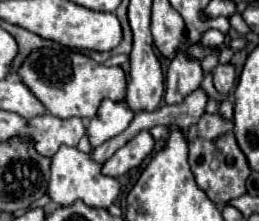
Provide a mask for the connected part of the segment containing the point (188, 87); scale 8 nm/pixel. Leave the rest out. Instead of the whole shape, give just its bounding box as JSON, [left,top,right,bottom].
[165,40,203,105]

